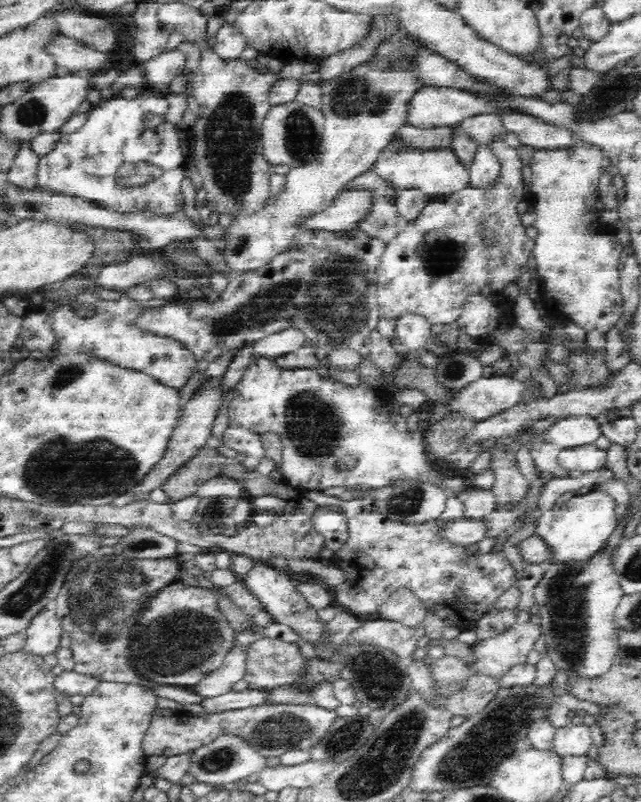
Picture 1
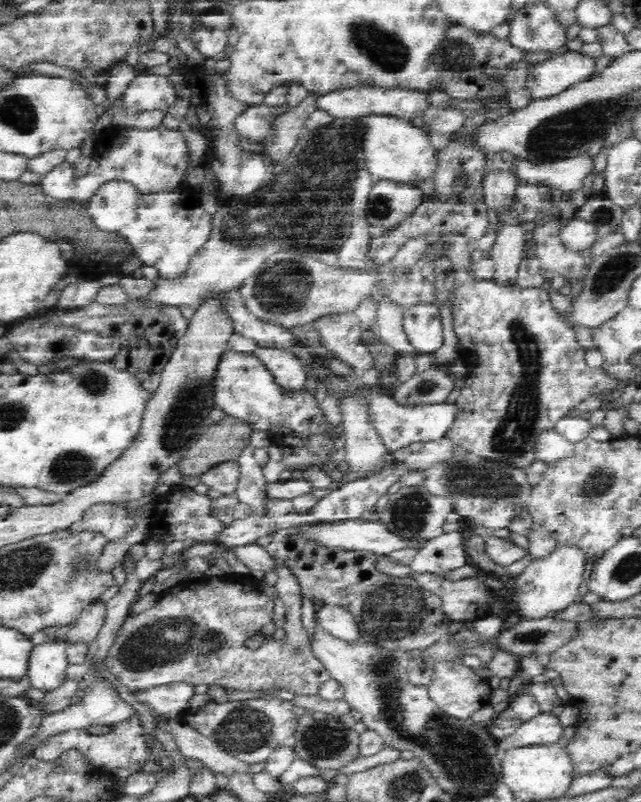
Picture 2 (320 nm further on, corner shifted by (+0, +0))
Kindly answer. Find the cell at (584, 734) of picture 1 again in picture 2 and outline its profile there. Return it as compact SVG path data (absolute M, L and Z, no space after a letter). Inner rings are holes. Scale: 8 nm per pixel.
M542 711L533 719L522 723L521 727L507 739L499 741L498 747L502 752L517 746L557 743L562 738L562 734L564 734L564 726L560 724L558 717L549 711Z

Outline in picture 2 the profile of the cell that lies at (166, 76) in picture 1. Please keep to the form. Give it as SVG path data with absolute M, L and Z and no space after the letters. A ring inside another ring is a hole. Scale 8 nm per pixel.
M138 74L123 92L125 105L133 110L158 109L166 112L176 99L176 91L166 76Z

